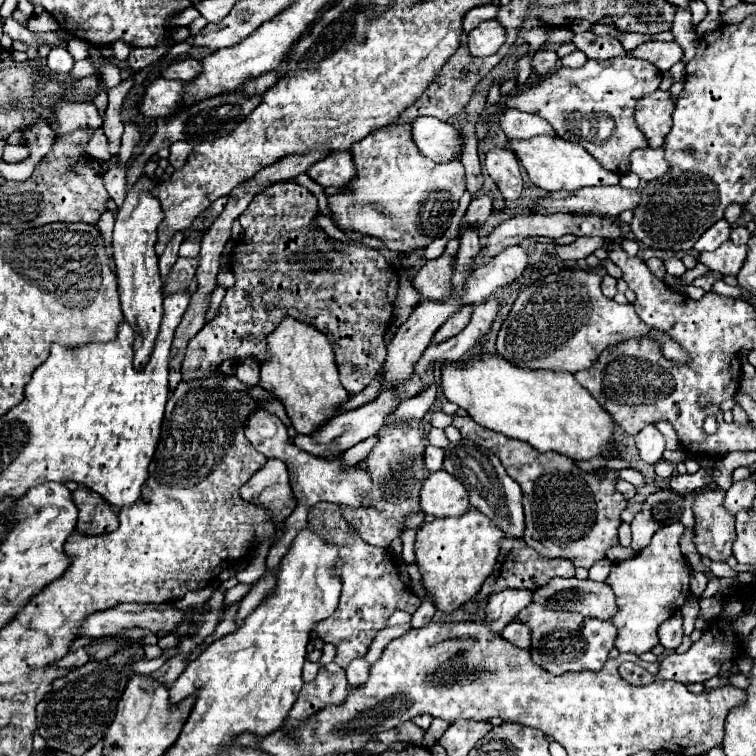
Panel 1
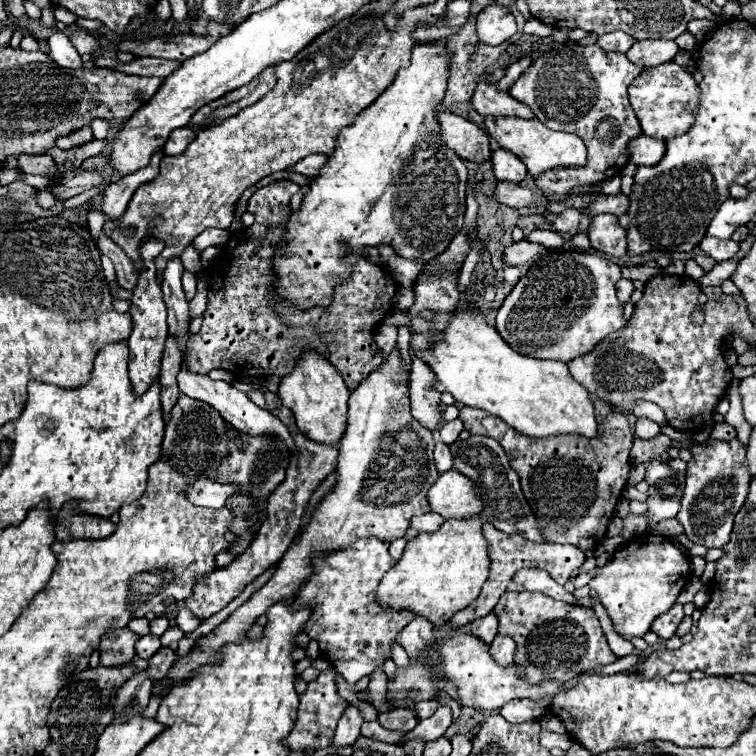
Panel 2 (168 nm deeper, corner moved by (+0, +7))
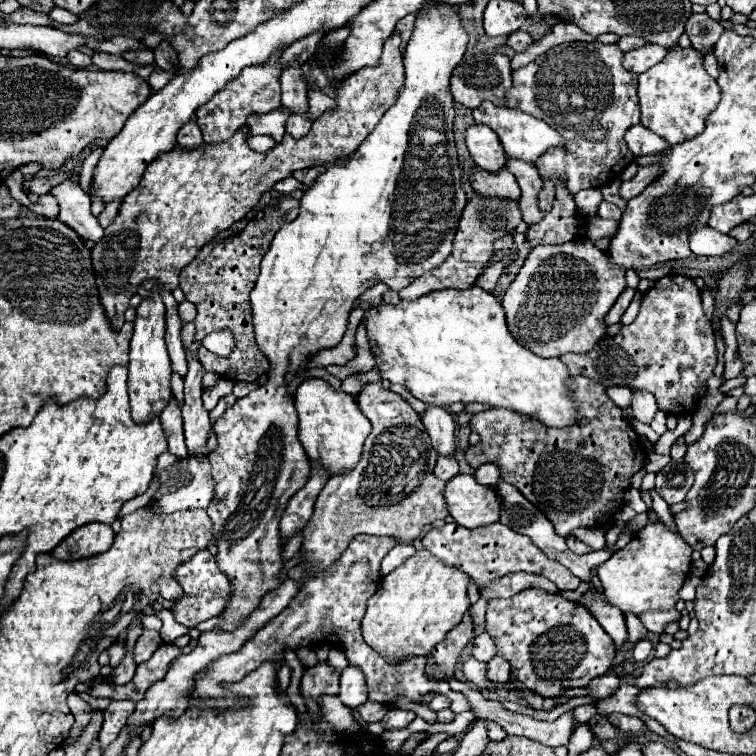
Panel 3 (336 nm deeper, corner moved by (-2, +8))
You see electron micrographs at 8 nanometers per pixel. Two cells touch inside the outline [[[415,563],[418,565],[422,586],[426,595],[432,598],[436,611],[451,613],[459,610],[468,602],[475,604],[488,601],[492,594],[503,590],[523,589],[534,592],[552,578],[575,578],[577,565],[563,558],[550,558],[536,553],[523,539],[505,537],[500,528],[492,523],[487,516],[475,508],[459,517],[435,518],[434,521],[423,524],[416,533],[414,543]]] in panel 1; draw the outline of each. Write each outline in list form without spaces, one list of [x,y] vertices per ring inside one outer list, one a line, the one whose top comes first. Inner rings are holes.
[[[472,507],[462,516],[435,518],[419,527],[413,546],[415,563],[422,586],[426,595],[432,598],[436,611],[451,613],[473,601],[496,565],[502,538],[505,535],[500,528]]]
[[[502,538],[499,548],[500,554],[498,554],[496,565],[490,576],[483,582],[478,594],[473,598],[475,604],[488,601],[492,594],[500,593],[503,590],[523,589],[534,592],[552,578],[575,578],[577,565],[572,561],[563,557],[550,558],[537,554],[536,550],[528,546],[523,539]]]

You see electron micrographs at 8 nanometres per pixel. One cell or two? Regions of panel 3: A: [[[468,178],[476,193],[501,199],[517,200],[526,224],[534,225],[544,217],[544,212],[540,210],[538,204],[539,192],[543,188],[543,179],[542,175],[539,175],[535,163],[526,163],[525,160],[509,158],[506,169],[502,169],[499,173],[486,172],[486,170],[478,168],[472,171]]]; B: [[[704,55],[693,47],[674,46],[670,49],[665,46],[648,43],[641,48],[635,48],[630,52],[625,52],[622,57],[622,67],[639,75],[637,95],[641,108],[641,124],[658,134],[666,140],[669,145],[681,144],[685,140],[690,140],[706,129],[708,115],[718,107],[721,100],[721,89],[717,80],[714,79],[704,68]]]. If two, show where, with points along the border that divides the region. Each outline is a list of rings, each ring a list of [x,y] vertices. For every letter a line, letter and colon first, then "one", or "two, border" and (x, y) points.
A: two, border (506, 169), (514, 176), (519, 186), (520, 195), (517, 201)
B: two, border (669, 49), (658, 63), (638, 74)

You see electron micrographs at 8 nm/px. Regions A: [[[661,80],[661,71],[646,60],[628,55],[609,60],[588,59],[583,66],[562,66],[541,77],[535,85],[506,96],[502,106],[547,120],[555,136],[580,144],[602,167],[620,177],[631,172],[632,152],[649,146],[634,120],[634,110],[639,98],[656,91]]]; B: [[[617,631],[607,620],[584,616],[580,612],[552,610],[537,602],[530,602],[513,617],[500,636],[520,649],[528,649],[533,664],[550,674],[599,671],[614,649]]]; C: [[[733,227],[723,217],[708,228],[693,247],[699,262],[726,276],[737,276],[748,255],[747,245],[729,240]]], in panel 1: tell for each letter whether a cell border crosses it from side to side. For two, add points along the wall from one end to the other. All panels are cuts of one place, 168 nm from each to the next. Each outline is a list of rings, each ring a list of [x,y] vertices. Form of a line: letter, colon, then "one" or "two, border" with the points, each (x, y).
A: one
B: two, border (513, 621), (520, 621), (527, 627), (530, 635), (530, 642), (527, 648)
C: two, border (728, 240), (713, 250), (705, 250), (697, 254)

